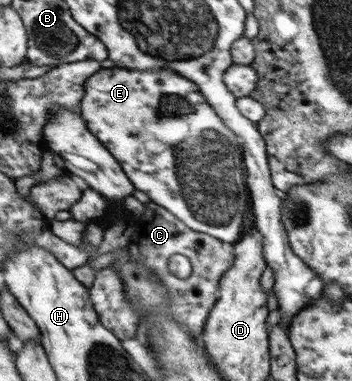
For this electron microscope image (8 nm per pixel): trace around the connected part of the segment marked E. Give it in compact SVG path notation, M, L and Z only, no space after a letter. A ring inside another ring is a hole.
M115 66L99 69L93 77L86 81L85 89L86 96L83 97L80 105L82 118L87 122L89 129L98 137L99 142L102 142L103 147L119 161L122 169L126 171L140 194L145 193L155 204L166 208L173 216L176 216L193 230L210 234L226 243L234 244L241 238L243 214L247 214L251 207L250 194L245 181L246 173L243 168L243 154L241 154L243 152L243 142L241 138L223 124L222 118L219 118L219 115L208 105L194 82L171 70L139 72L139 70L125 70L125 68Z

